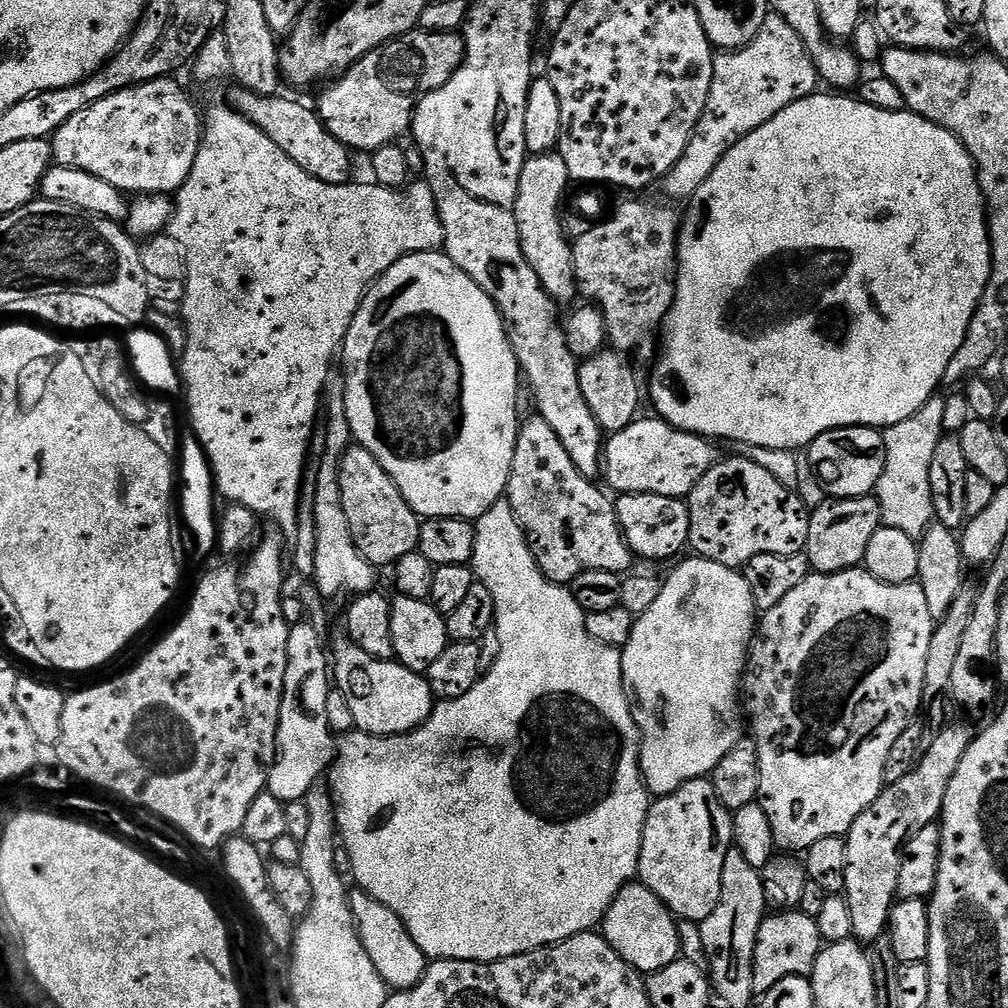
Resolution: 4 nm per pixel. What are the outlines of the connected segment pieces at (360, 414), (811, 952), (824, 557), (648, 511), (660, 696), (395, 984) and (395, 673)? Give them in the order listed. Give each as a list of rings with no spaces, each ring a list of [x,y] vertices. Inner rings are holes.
[[[443,251],[435,252],[415,252],[409,256],[404,256],[398,262],[394,262],[394,266],[390,266],[390,270],[386,270],[378,277],[375,284],[368,289],[364,300],[360,304],[358,314],[354,314],[354,322],[350,322],[350,330],[344,339],[342,349],[342,360],[344,356],[344,372],[342,371],[342,379],[344,381],[344,397],[346,398],[346,418],[348,425],[352,431],[353,441],[359,447],[370,450],[370,454],[374,454],[374,458],[378,458],[378,462],[382,466],[382,470],[386,470],[386,474],[390,474],[390,478],[394,482],[394,486],[398,486],[398,490],[402,494],[402,498],[406,498],[406,502],[416,511],[417,516],[421,518],[431,518],[434,516],[457,516],[459,520],[477,521],[482,514],[486,514],[490,510],[490,506],[494,506],[494,502],[498,502],[508,491],[508,479],[510,478],[510,470],[514,462],[514,450],[516,449],[516,435],[520,432],[522,423],[521,417],[516,417],[516,395],[520,392],[520,384],[522,388],[522,373],[520,364],[516,361],[516,352],[512,349],[512,343],[508,340],[508,329],[504,326],[504,319],[500,317],[500,312],[494,306],[494,302],[481,290],[473,280],[468,277],[453,260],[450,259]]]
[[[799,910],[765,915],[758,930],[754,946],[754,990],[762,998],[771,988],[778,986],[782,978],[791,976],[811,977],[822,941],[818,934],[815,916],[807,916]]]
[[[875,495],[867,496],[841,496],[839,498],[825,499],[825,504],[820,504],[811,509],[808,517],[808,547],[806,555],[808,567],[812,572],[845,572],[847,568],[859,568],[864,563],[866,546],[870,546],[870,538],[882,527],[880,518],[880,503]]]
[[[629,492],[615,501],[616,517],[620,531],[633,557],[644,560],[668,560],[671,556],[679,557],[683,548],[689,547],[690,514],[687,503],[681,498],[670,498],[662,494]]]
[[[681,559],[679,561],[681,564],[668,577],[663,577],[658,598],[650,605],[650,610],[636,617],[636,625],[630,634],[630,642],[626,642],[620,654],[624,686],[628,689],[632,713],[636,719],[636,725],[640,728],[640,775],[644,778],[645,788],[656,798],[678,790],[691,780],[711,777],[718,762],[722,762],[722,758],[726,758],[726,754],[734,750],[734,746],[746,732],[746,720],[742,715],[742,677],[752,647],[752,637],[758,627],[756,603],[750,594],[750,586],[746,586],[746,578],[737,569],[727,568],[718,562],[709,560],[691,559]]]
[[[359,890],[349,891],[348,905],[362,946],[366,946],[366,954],[370,954],[370,962],[374,962],[374,970],[378,970],[379,976],[383,978],[389,989],[404,991],[416,986],[423,978],[430,961],[418,946],[418,942],[410,938],[410,930],[406,930],[402,918],[398,918],[398,914],[390,910],[390,906],[382,906],[378,898]]]
[[[343,639],[336,644],[336,656],[334,652],[334,684],[339,692],[346,694],[356,728],[372,736],[401,736],[425,724],[434,707],[427,679],[399,662],[374,658],[351,639]]]

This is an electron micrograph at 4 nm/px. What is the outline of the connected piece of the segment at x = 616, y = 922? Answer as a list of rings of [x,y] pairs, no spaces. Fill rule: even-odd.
[[[627,884],[614,898],[610,910],[602,921],[602,935],[630,966],[642,974],[651,974],[670,966],[670,962],[681,959],[678,920],[672,912],[644,884]]]

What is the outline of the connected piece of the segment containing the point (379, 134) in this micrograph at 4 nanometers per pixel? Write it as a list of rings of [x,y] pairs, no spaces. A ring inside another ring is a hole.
[[[413,30],[405,34],[405,36],[398,36],[394,40],[389,40],[379,51],[368,52],[358,63],[352,65],[343,76],[325,87],[329,88],[321,94],[320,104],[318,103],[320,120],[326,126],[326,130],[330,130],[330,134],[334,134],[334,138],[338,138],[338,142],[342,142],[349,150],[355,150],[357,153],[360,151],[365,152],[365,154],[371,154],[378,151],[382,146],[397,143],[397,141],[401,139],[399,136],[407,137],[409,135],[412,126],[412,113],[416,111],[416,103],[422,99],[426,93],[433,92],[442,87],[442,85],[460,68],[460,63],[464,61],[464,58],[464,38],[463,35],[457,34],[456,32],[426,32],[423,30]]]

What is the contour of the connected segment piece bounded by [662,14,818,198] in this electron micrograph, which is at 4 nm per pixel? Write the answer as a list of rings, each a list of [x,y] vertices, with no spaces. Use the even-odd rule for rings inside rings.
[[[769,14],[762,30],[743,48],[720,54],[712,61],[712,81],[706,106],[682,158],[664,177],[662,187],[672,196],[691,198],[714,174],[714,166],[743,136],[758,130],[770,118],[774,118],[786,106],[817,91],[818,77],[810,54],[783,18]]]

